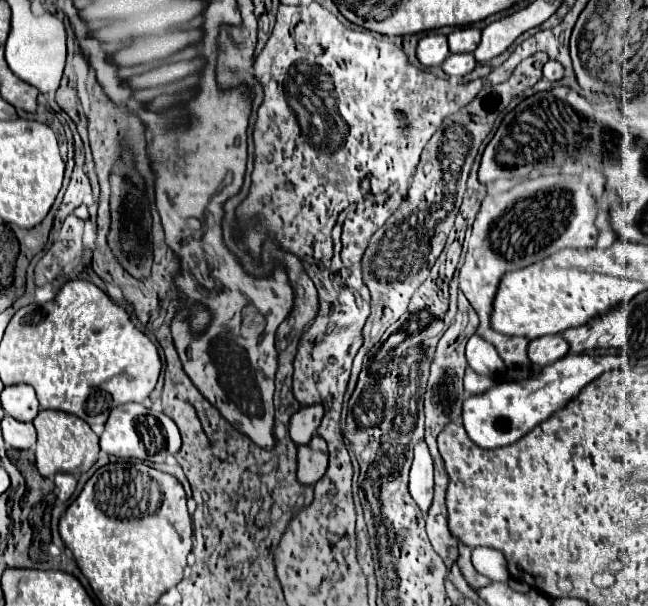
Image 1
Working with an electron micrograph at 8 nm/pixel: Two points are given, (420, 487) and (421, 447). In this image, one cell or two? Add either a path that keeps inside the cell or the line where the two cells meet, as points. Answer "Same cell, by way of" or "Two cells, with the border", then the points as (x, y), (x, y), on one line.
Same cell, by way of (423, 467)

